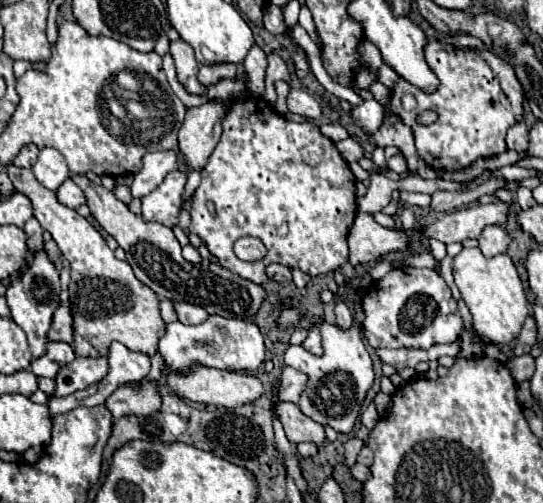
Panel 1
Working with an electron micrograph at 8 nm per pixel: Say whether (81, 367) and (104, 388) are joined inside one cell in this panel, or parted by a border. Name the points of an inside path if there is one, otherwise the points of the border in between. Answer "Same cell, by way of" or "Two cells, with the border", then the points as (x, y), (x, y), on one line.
Two cells, with the border (51, 397), (66, 397), (100, 382), (108, 374), (110, 363), (107, 357)

